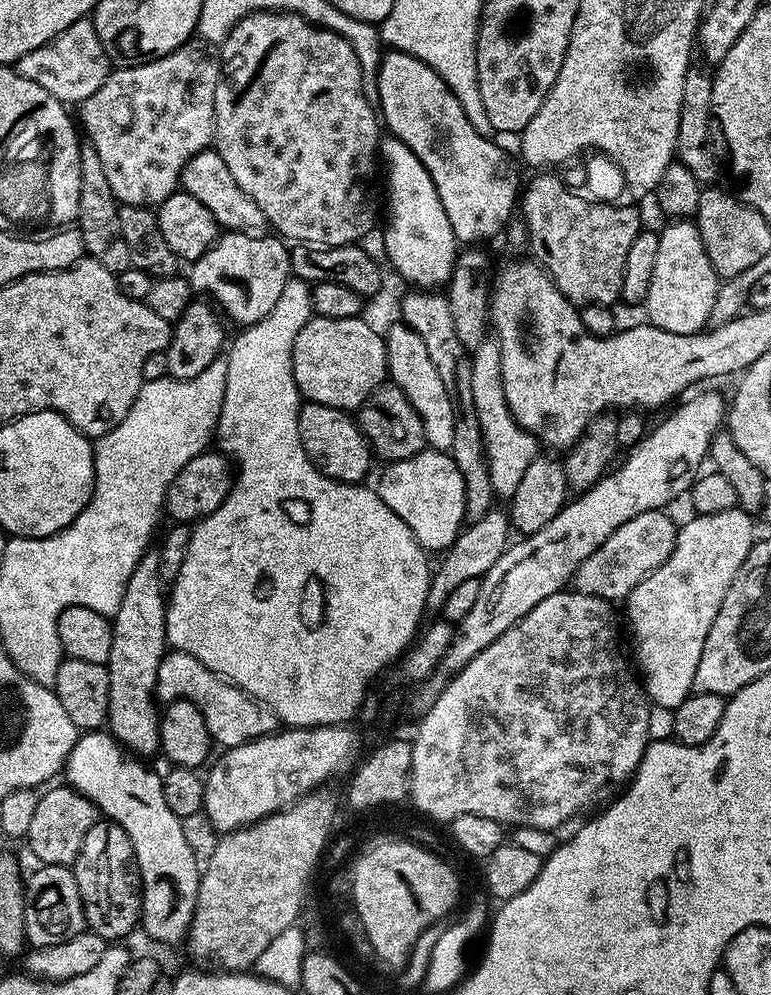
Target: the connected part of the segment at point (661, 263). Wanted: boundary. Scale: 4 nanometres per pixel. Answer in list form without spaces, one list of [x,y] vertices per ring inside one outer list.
[[[673,219],[665,228],[659,229],[659,234],[658,258],[654,258],[654,275],[650,278],[650,290],[646,301],[647,319],[662,330],[670,330],[670,334],[694,334],[707,325],[721,281],[717,277],[714,266],[710,266],[710,258],[706,258],[700,231],[696,229],[691,219]]]

